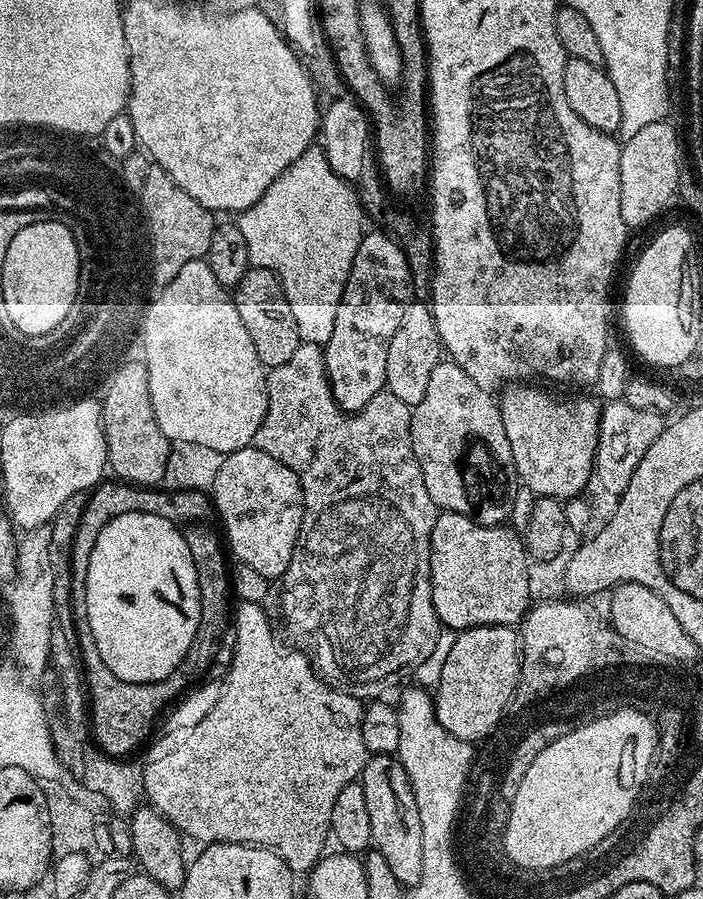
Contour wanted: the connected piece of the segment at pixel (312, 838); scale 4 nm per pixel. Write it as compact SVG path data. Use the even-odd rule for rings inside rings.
M240 602L235 605L236 644L231 645L232 660L226 668L228 670L228 681L223 681L221 697L218 698L214 708L202 719L202 722L185 731L177 739L181 740L169 752L164 752L157 760L152 760L148 765L146 763L143 765L144 800L151 807L157 808L189 841L191 841L190 839L201 840L201 845L204 846L209 844L254 844L278 853L293 874L300 874L300 872L301 874L307 874L319 862L320 857L325 855L324 843L329 843L332 831L330 813L334 811L334 802L337 800L339 792L342 791L342 786L353 783L359 777L361 770L364 769L364 763L368 761L370 753L366 748L366 742L362 738L365 705L362 703L361 697L334 688L331 684L325 684L316 675L315 668L312 667L303 651L279 644L276 641L275 634L272 633L272 624L268 621L268 616L263 612L264 610L259 604Z

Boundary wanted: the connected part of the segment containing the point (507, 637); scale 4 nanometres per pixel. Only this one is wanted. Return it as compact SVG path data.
M491 624L457 631L450 646L450 654L446 654L446 662L442 662L442 678L434 689L438 722L459 740L487 741L508 708L520 674L520 638L515 627Z

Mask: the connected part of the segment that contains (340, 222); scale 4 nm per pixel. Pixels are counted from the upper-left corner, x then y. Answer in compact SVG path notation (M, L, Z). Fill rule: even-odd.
M313 146L307 148L265 190L261 200L239 213L238 223L242 230L242 238L246 238L249 261L255 267L270 270L280 279L286 302L290 302L290 311L294 314L294 322L298 322L301 341L323 346L334 330L338 302L342 302L342 290L346 286L346 278L350 278L354 254L358 254L360 239L366 231L364 209L360 207L360 198L355 187L338 174L334 174L330 162L326 162L323 148Z

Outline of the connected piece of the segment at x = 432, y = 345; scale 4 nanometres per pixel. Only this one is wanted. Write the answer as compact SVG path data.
M413 302L406 306L406 314L402 314L402 323L394 330L390 351L386 354L386 391L410 406L422 402L426 385L430 383L430 373L440 359L442 349L431 307L424 302Z

